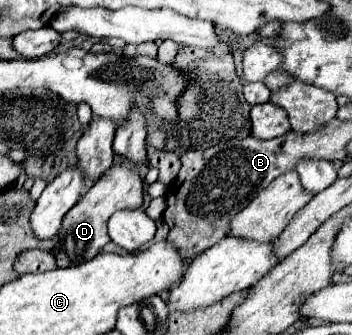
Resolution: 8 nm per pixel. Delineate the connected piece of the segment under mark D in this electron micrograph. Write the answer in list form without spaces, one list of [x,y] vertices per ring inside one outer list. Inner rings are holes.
[[[124,163],[124,165],[110,167],[108,173],[104,173],[104,177],[100,179],[100,183],[92,185],[88,193],[78,201],[78,205],[74,205],[66,213],[62,221],[62,229],[54,237],[54,247],[52,247],[56,265],[72,267],[72,265],[80,265],[84,261],[94,259],[102,251],[102,247],[110,241],[106,223],[112,217],[112,213],[120,209],[138,209],[142,205],[142,195],[144,195],[144,183],[132,165]]]

